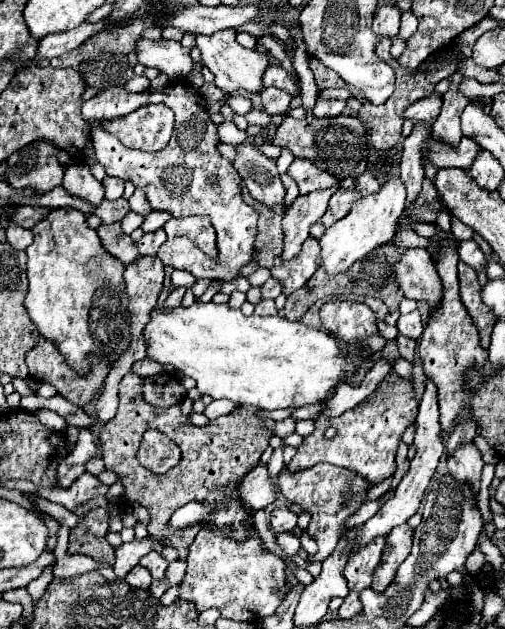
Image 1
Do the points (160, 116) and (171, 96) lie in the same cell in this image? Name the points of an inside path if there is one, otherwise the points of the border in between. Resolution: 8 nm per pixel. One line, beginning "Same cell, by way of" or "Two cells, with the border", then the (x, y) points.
Two cells, with the border (139, 150), (158, 152), (169, 145), (172, 133), (174, 132), (174, 112), (161, 103), (147, 104), (131, 112), (129, 115), (121, 117)

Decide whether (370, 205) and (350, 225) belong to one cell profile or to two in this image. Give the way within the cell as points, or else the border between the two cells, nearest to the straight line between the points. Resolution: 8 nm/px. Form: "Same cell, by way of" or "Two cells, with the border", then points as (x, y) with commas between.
Same cell, by way of (359, 218)

